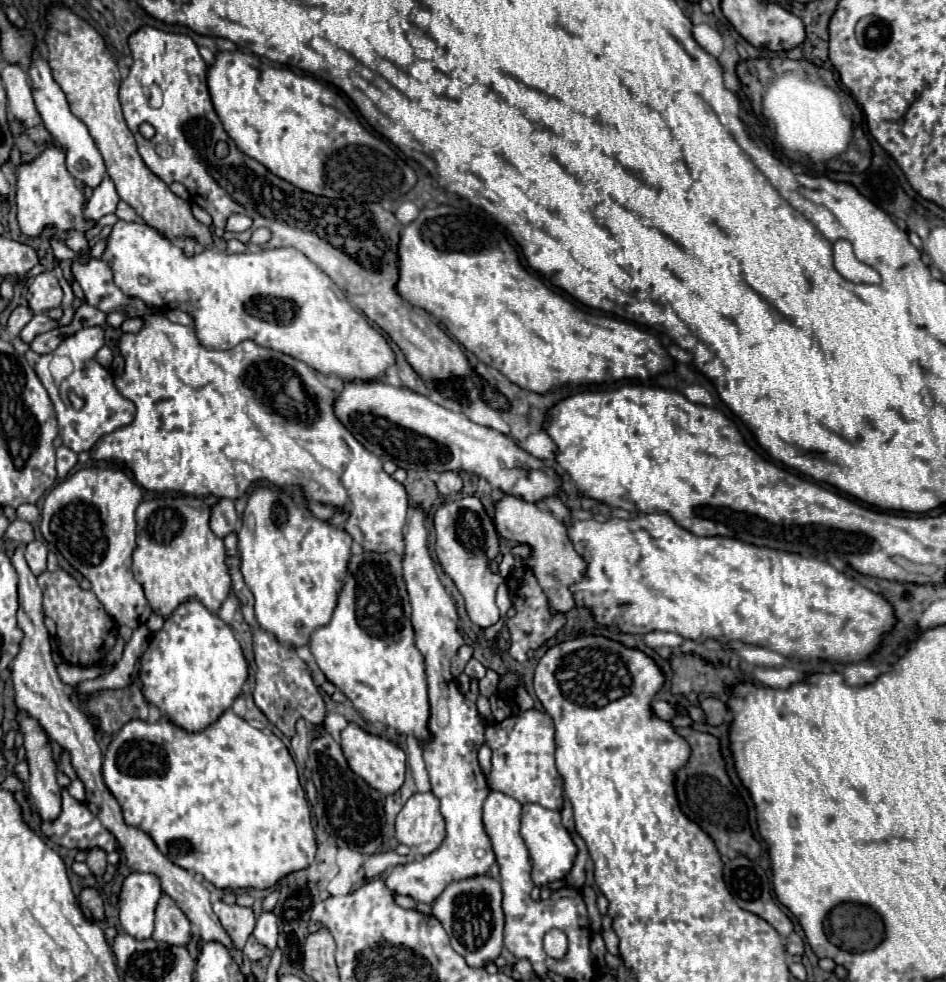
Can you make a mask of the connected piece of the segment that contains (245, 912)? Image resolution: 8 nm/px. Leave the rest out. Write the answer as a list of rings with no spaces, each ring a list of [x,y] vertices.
[[[223,900],[213,902],[213,912],[221,920],[233,948],[241,950],[255,928],[255,914],[251,908],[241,908],[237,904],[225,904]]]

